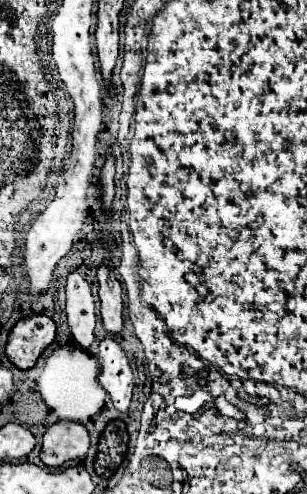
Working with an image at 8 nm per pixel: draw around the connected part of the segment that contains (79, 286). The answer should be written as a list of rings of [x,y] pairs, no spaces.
[[[71,272],[67,276],[67,322],[79,346],[89,348],[95,342],[95,300],[87,280]]]

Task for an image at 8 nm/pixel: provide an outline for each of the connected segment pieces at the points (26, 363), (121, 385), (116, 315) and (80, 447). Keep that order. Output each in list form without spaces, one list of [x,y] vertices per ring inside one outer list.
[[[33,314],[29,318],[21,318],[11,334],[5,348],[5,356],[19,370],[29,370],[35,366],[37,358],[55,338],[55,322],[47,316]]]
[[[105,338],[99,344],[99,384],[109,392],[113,406],[119,412],[127,412],[133,398],[133,370],[129,366],[127,354],[121,350],[119,342]]]
[[[101,266],[97,270],[97,278],[103,328],[109,334],[119,334],[123,330],[123,288],[109,266]]]
[[[57,422],[43,434],[41,462],[59,468],[69,460],[81,460],[89,450],[89,432],[77,422]]]

